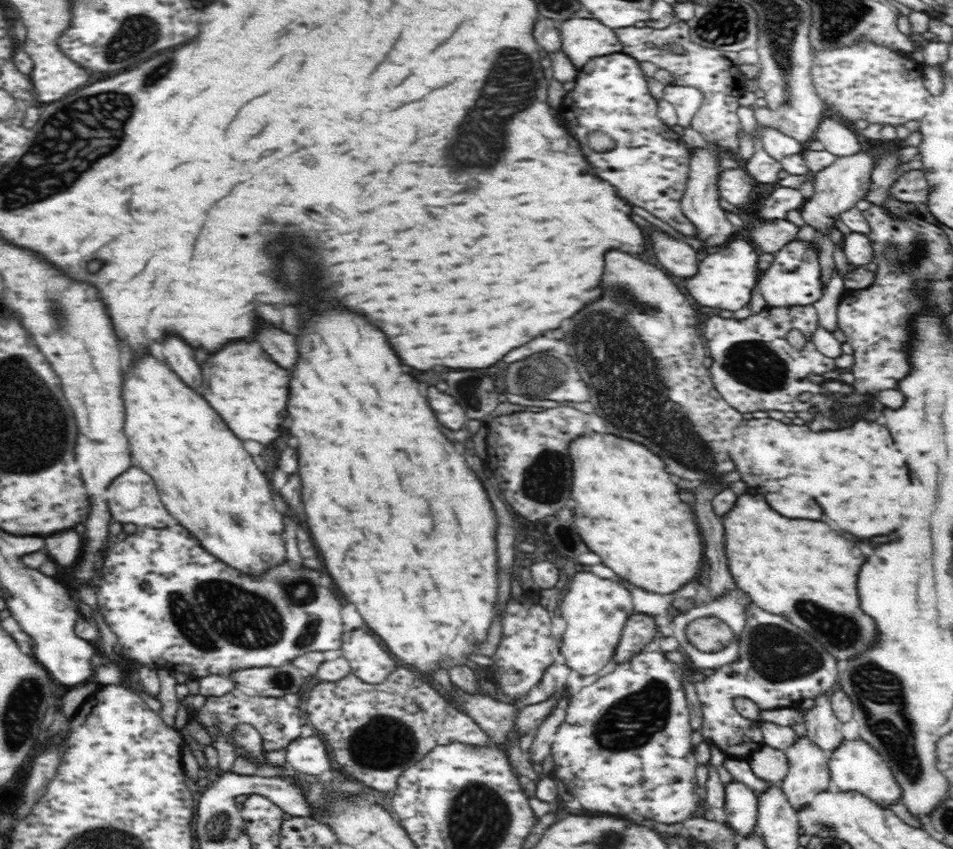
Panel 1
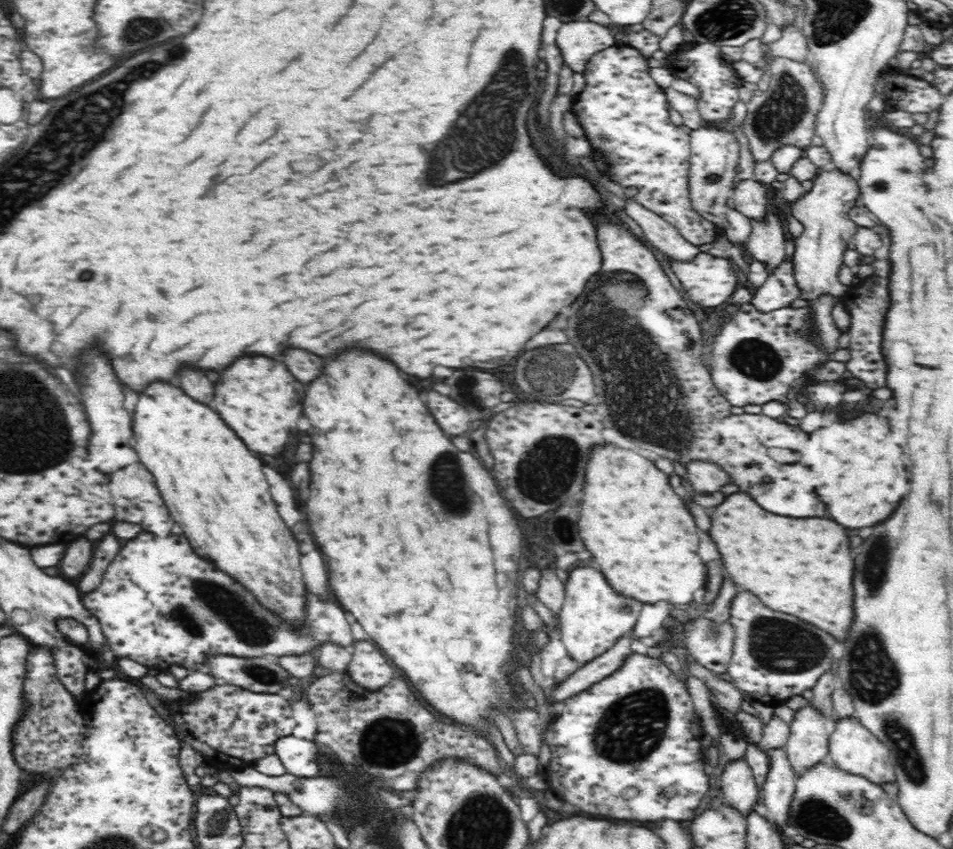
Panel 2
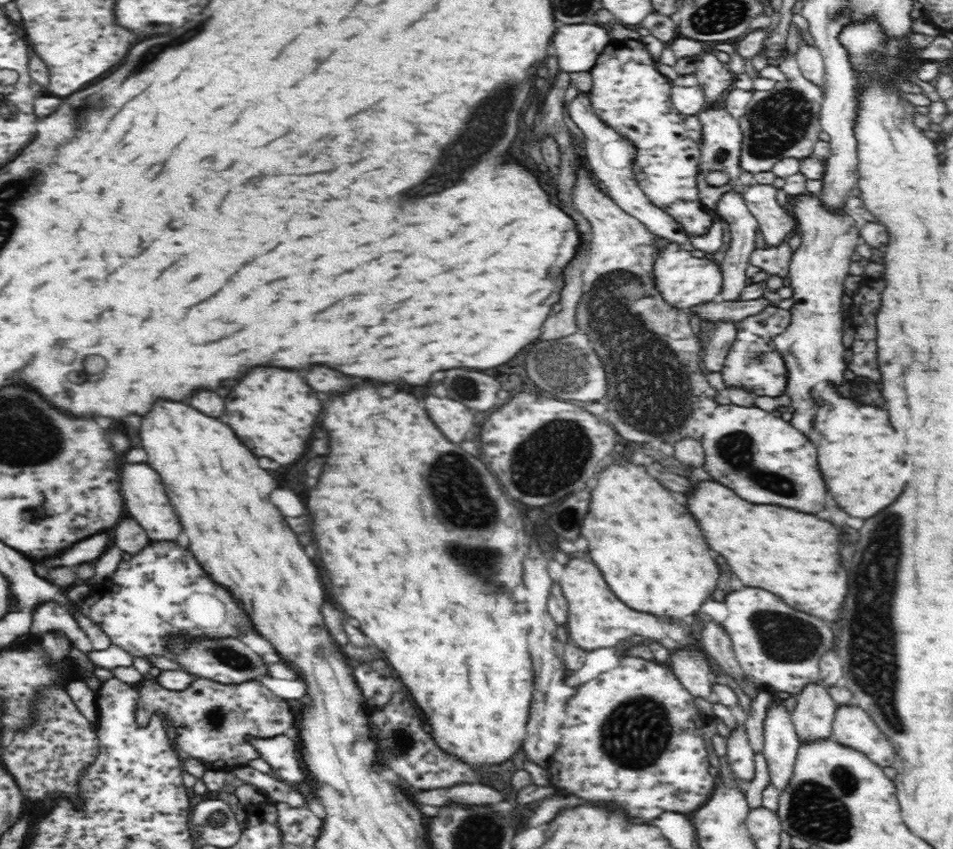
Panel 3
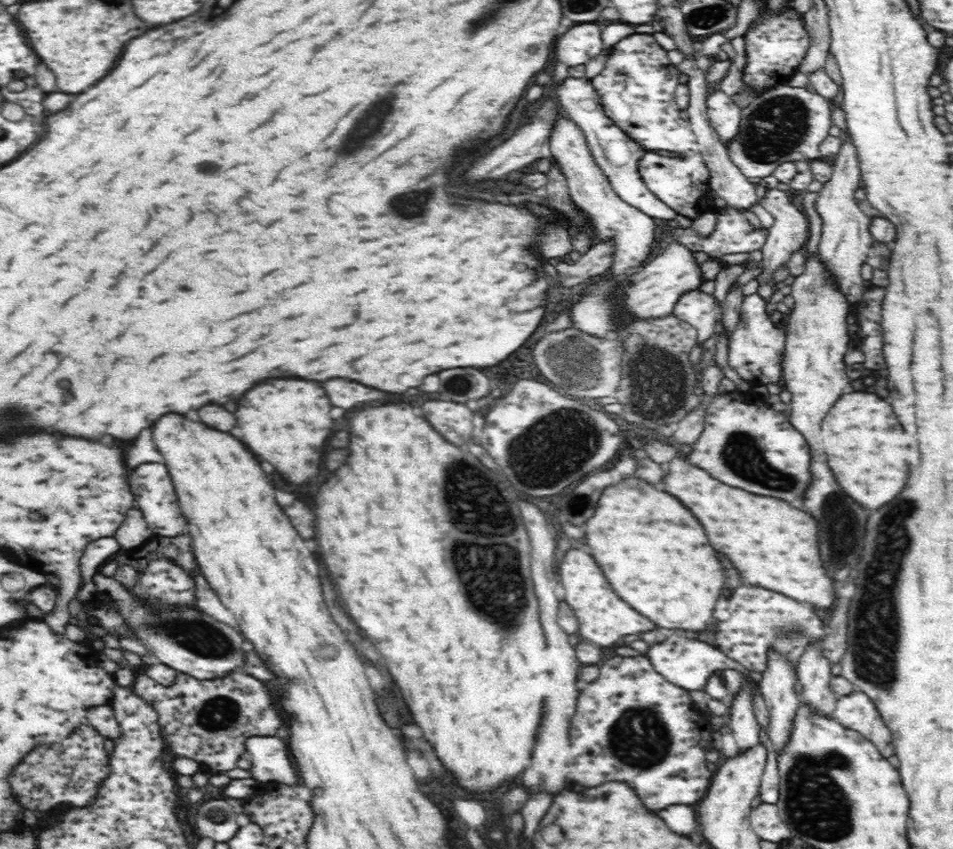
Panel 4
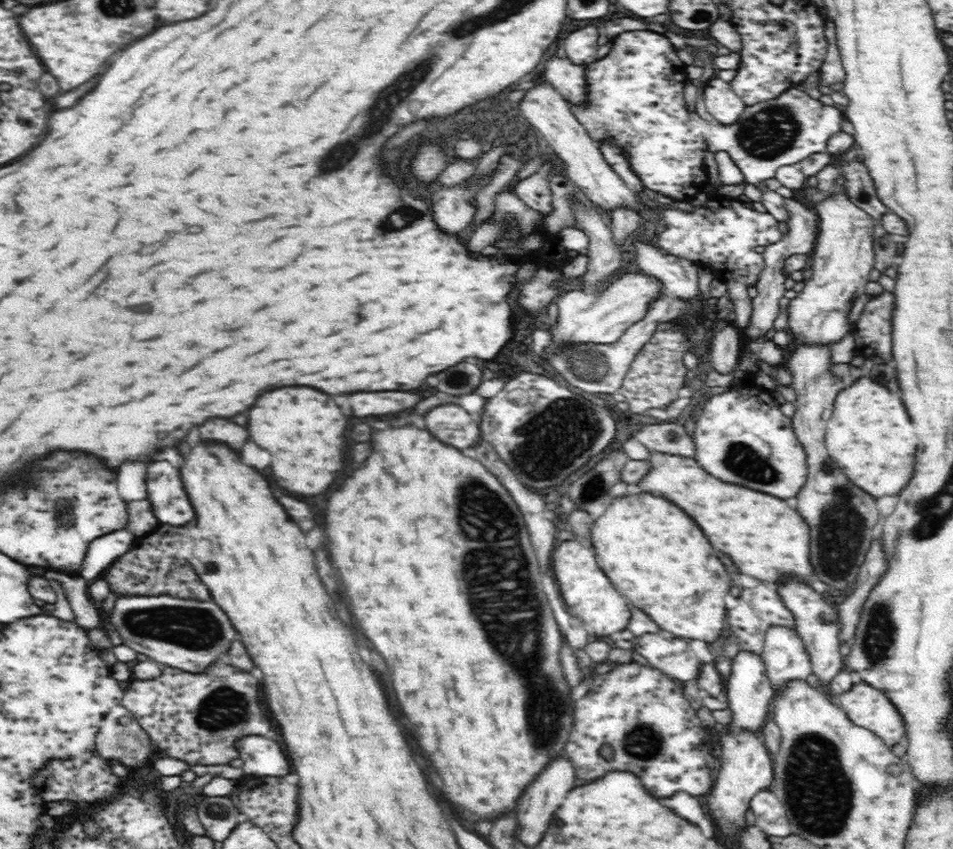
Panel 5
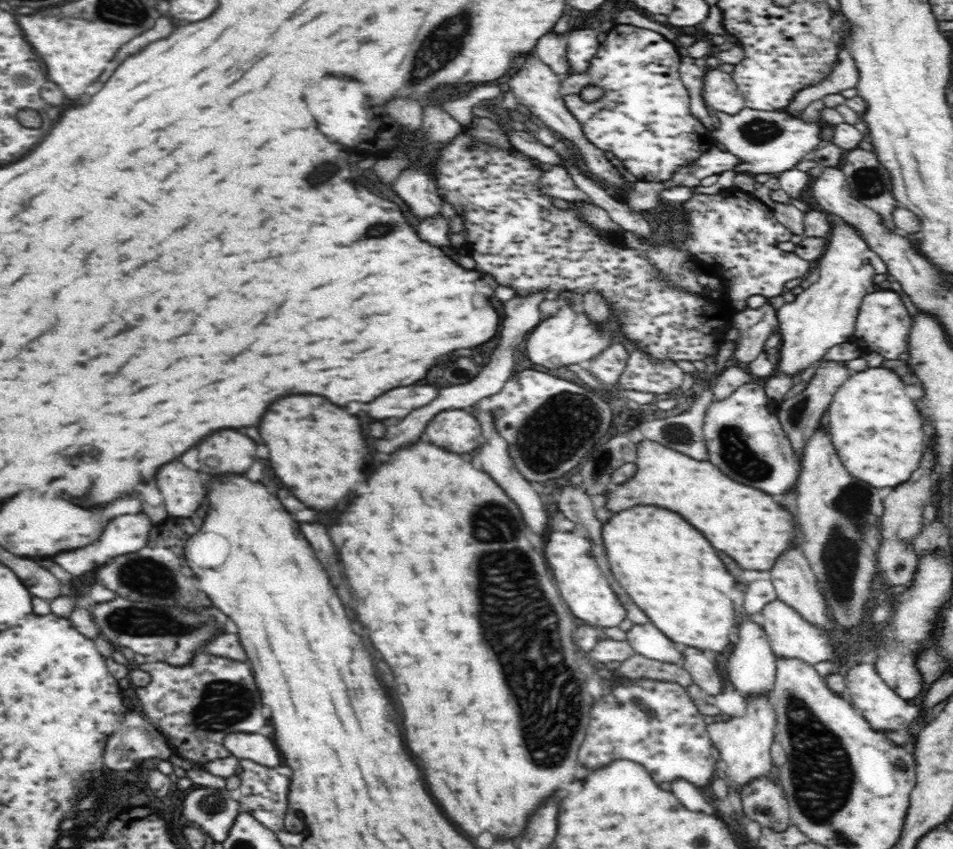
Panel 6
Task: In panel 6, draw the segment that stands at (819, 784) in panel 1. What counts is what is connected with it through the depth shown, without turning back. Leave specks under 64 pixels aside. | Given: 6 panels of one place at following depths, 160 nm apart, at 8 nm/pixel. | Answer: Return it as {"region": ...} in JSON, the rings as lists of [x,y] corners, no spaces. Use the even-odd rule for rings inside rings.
{"region":[[[792,546],[792,550],[788,550],[788,554],[784,554],[784,558],[780,558],[780,562],[776,562],[776,566],[771,568],[770,572],[777,598],[797,610],[808,622],[822,626],[826,630],[834,628],[832,620],[826,618],[827,601],[822,590],[818,589],[817,576],[813,573],[809,560],[805,558],[800,546]]]}

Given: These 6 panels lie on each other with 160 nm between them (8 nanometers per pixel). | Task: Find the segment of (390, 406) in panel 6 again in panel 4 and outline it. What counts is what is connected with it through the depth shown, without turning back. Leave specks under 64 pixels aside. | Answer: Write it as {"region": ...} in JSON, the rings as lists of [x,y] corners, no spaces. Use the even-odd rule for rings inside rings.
{"region":[[[334,378],[322,384],[330,402],[338,408],[352,408],[352,406],[360,406],[364,402],[380,402],[380,400],[390,400],[390,394],[362,386],[358,382],[348,382],[342,378]]]}

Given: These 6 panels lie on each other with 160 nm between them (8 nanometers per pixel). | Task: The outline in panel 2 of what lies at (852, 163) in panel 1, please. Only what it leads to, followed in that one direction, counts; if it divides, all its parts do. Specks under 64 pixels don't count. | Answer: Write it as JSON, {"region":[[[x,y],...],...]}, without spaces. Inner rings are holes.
{"region":[[[838,169],[832,172],[819,172],[813,180],[813,187],[795,200],[790,206],[790,215],[802,223],[804,230],[799,237],[794,238],[795,251],[792,256],[792,271],[798,285],[798,298],[808,301],[808,309],[812,309],[812,341],[816,341],[816,347],[830,355],[821,344],[819,332],[815,328],[815,302],[824,295],[840,298],[849,289],[848,286],[838,281],[838,272],[843,266],[844,252],[848,250],[848,243],[859,227],[850,219],[849,210],[859,204],[859,185],[852,176],[844,174]]]}

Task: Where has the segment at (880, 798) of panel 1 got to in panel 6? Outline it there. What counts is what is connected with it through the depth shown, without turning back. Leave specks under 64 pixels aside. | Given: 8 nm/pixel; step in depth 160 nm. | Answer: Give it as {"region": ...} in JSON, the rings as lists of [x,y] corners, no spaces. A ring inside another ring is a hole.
{"region":[[[864,662],[856,664],[848,670],[846,681],[847,691],[845,696],[861,712],[861,716],[872,725],[873,729],[882,730],[902,730],[907,734],[914,732],[913,721],[922,712],[918,706],[910,705],[906,700],[900,698],[894,690],[892,690],[883,678],[876,674],[872,663]]]}

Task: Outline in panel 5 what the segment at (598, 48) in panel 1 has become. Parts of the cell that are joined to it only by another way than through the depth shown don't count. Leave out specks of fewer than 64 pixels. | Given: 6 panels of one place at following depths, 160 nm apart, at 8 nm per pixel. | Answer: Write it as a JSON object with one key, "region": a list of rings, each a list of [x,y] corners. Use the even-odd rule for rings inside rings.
{"region":[[[586,26],[576,30],[564,38],[564,52],[566,58],[576,65],[588,64],[596,58],[598,52],[598,28]]]}

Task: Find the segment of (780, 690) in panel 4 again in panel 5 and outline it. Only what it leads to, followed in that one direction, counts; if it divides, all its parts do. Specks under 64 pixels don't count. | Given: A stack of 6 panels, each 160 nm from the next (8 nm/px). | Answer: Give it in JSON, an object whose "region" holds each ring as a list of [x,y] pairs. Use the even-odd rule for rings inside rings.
{"region":[[[773,625],[765,635],[761,657],[775,691],[786,680],[805,680],[812,674],[809,654],[796,630]]]}

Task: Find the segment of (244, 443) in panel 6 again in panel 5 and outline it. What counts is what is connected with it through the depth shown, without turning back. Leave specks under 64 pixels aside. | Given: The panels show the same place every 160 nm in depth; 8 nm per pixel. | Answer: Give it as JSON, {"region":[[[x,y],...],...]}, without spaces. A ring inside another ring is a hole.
{"region":[[[212,418],[208,420],[206,424],[202,424],[198,428],[200,432],[200,440],[202,442],[220,442],[220,444],[226,444],[234,450],[242,450],[244,442],[248,440],[248,430],[230,422],[230,420],[224,420],[224,418]]]}

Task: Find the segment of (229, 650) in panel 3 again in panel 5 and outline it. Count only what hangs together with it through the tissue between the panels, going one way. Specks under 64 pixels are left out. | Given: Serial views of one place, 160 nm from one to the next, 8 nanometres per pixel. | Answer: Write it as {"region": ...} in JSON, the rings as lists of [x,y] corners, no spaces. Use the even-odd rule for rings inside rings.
{"region":[[[123,595],[106,614],[109,620],[106,628],[115,630],[124,640],[124,645],[154,658],[156,662],[189,673],[203,673],[212,662],[223,658],[222,654],[228,652],[234,640],[240,640],[240,633],[230,624],[229,616],[212,600]]]}

